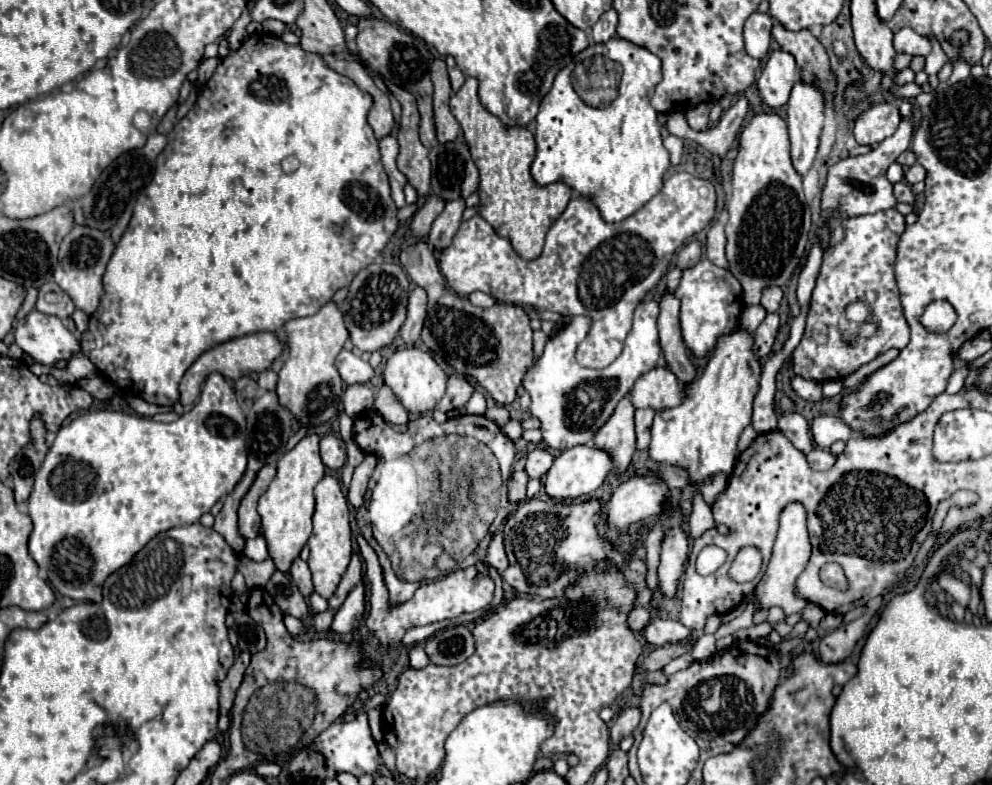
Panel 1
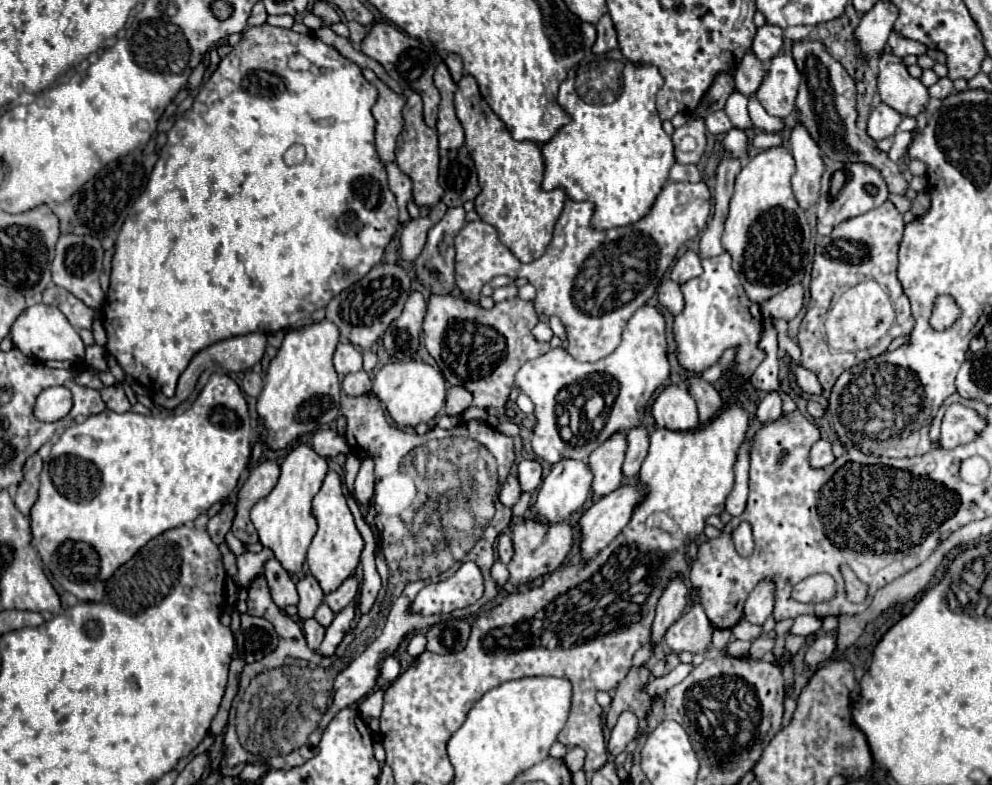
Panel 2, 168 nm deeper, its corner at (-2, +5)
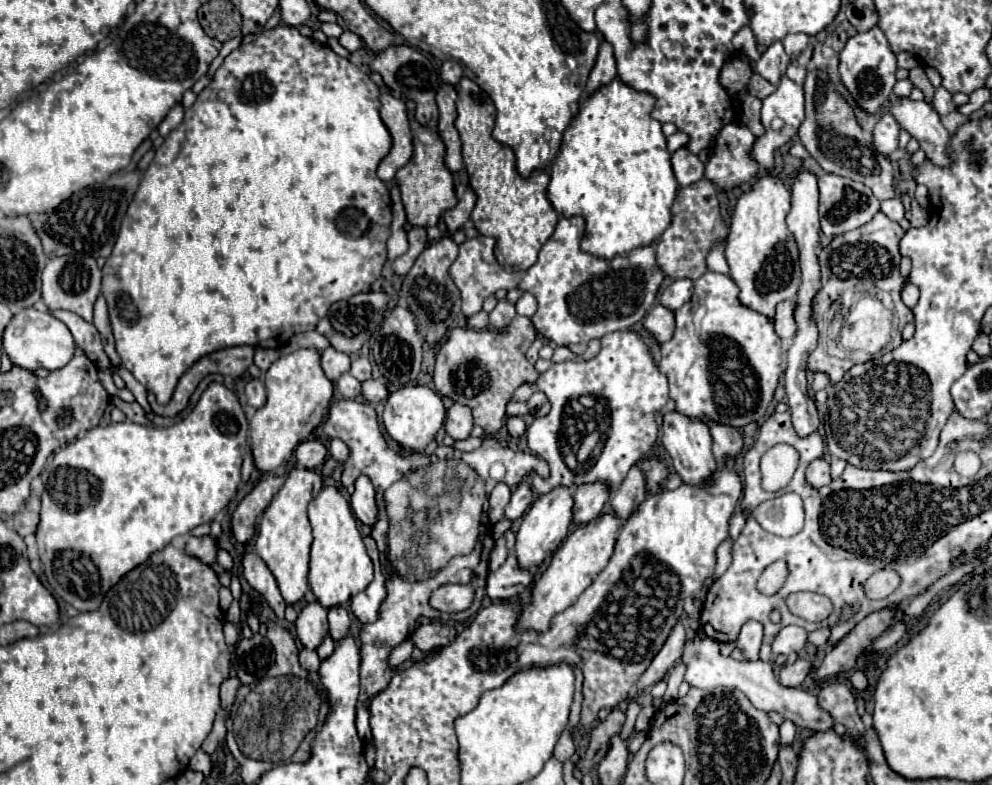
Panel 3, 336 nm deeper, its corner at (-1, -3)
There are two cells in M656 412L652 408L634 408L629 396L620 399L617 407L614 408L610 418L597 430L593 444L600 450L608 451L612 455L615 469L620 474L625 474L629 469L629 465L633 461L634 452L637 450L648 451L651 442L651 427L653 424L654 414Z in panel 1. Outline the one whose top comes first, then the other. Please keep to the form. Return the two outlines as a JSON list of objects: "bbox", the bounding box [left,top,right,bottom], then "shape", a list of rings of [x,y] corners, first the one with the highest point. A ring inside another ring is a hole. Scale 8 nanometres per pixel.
[{"bbox":[593,396,636,474],"shape":[[[629,396],[620,399],[610,418],[597,430],[593,444],[612,455],[615,469],[625,474],[636,448],[635,408]]]},{"bbox":[635,408,654,451],"shape":[[[635,408],[635,431],[636,431],[636,448],[640,451],[648,451],[651,442],[651,427],[653,424],[654,414],[652,408]]]}]

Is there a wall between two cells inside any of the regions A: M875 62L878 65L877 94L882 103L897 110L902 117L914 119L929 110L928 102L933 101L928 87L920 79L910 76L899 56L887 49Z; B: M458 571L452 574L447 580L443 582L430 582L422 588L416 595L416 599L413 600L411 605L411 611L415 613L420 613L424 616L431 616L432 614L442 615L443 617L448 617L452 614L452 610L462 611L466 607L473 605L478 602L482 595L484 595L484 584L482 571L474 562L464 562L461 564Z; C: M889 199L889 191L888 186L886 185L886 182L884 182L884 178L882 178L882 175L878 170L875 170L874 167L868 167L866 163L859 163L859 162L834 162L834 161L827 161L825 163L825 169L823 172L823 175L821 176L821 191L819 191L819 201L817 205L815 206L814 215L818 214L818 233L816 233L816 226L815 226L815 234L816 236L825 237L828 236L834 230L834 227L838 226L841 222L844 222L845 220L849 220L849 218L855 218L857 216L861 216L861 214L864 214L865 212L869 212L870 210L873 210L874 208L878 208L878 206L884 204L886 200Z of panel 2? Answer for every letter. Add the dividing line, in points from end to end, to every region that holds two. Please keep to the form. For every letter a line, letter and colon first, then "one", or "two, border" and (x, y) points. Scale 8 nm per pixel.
A: one
B: one
C: one

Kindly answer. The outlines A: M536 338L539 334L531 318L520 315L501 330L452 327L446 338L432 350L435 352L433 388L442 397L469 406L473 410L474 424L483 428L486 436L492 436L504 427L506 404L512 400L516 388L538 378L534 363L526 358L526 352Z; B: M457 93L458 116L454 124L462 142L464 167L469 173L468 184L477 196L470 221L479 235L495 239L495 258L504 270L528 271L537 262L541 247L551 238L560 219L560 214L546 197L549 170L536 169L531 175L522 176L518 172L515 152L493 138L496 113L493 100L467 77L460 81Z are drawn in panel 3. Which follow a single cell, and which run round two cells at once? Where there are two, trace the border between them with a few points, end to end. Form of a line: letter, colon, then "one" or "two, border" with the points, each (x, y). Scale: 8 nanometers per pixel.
A: one
B: one

